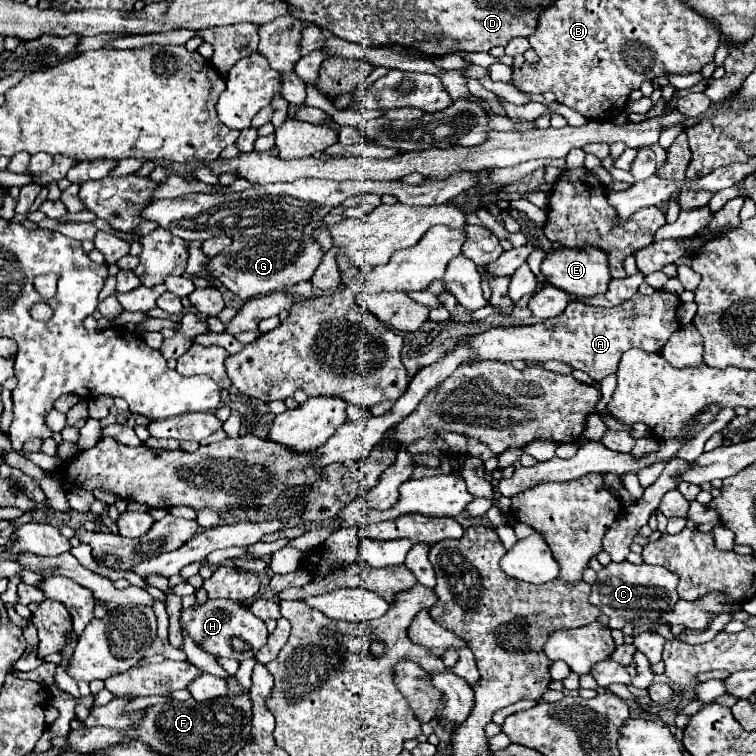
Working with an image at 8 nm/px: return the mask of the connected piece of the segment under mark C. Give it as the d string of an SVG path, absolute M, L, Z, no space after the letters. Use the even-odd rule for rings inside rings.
M609 562L603 570L597 572L597 580L591 586L589 602L597 606L601 612L609 616L609 628L623 628L635 618L649 618L655 620L659 614L665 614L675 606L679 600L677 596L677 574L663 570L663 566L649 566L649 564L631 564L623 562Z

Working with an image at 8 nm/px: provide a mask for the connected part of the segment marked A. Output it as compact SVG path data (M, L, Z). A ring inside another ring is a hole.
M657 290L651 296L637 292L633 298L615 308L593 308L573 300L563 310L563 314L555 318L521 328L491 328L483 334L473 336L471 346L479 360L523 360L527 364L559 360L573 366L575 370L587 372L593 380L599 382L607 374L617 372L619 358L629 348L661 352L665 342L679 328L675 314L677 306L679 296L667 294L663 290Z

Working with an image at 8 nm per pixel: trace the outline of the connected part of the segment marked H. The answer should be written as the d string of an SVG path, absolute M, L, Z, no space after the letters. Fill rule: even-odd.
M207 600L203 606L199 606L199 610L187 608L181 614L181 624L191 634L193 642L199 644L203 650L211 652L213 656L227 656L227 658L235 658L235 660L247 660L247 658L253 658L253 654L267 642L265 622L255 618L249 610L243 610L243 606L239 606L233 600ZM233 638L245 642L247 650L235 650L233 648Z

